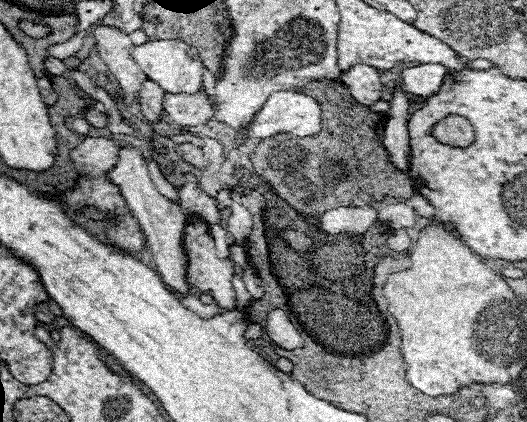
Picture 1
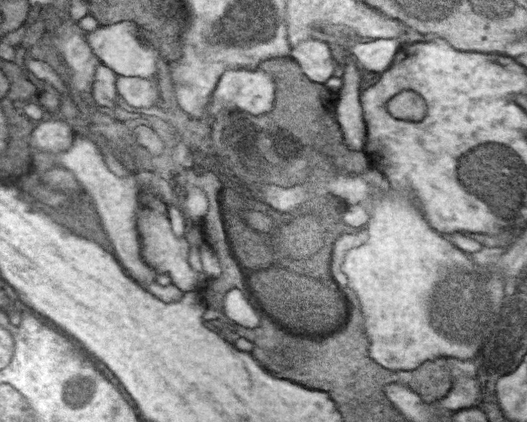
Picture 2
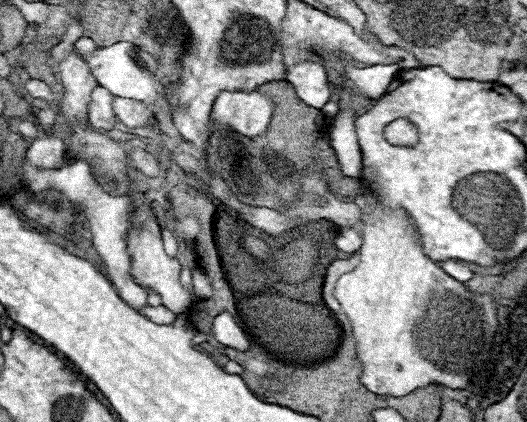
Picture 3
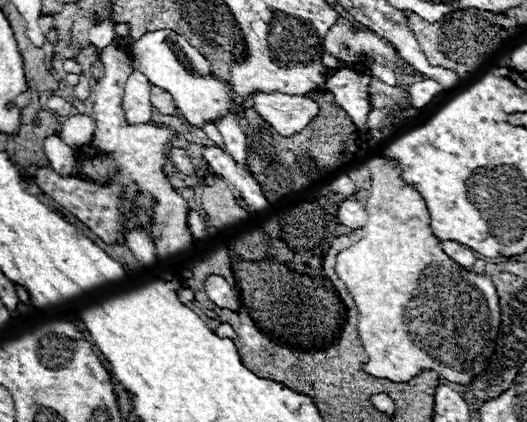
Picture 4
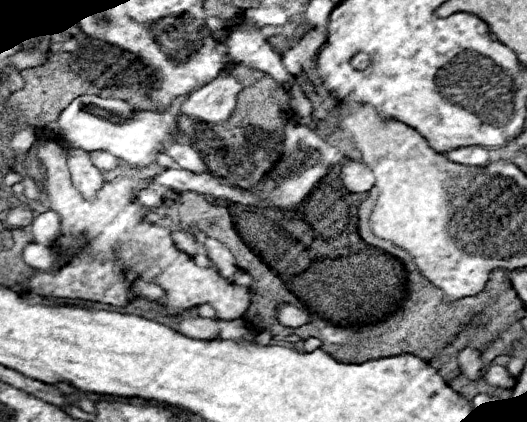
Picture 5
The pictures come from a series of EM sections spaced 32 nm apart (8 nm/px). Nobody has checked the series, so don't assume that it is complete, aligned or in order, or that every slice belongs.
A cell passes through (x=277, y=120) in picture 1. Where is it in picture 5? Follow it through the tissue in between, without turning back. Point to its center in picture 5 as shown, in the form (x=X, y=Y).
(x=215, y=102)

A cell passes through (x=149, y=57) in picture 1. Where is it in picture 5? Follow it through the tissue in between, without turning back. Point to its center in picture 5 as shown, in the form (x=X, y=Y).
(x=89, y=123)

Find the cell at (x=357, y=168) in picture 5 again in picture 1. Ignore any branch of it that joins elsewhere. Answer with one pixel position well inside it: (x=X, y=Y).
(x=399, y=241)

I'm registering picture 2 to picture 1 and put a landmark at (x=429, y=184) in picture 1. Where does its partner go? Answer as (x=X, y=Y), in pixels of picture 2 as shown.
(x=384, y=160)

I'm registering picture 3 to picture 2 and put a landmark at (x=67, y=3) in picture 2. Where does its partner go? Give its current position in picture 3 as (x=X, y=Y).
(x=64, y=22)

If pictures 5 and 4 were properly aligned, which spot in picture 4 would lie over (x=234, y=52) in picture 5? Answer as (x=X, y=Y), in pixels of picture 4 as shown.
(x=333, y=83)

